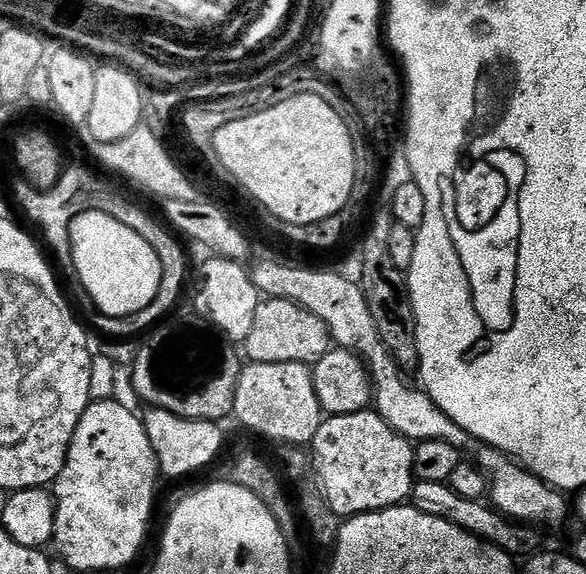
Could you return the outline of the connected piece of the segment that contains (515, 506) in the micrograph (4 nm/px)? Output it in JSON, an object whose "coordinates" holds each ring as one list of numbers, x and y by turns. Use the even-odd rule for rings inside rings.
{"coordinates":[[490,447,480,450,477,465,484,474,489,475,489,504,492,509,519,523,548,521,551,525,559,525,566,519,567,513,569,517,569,501,560,490,552,489,499,450]]}

